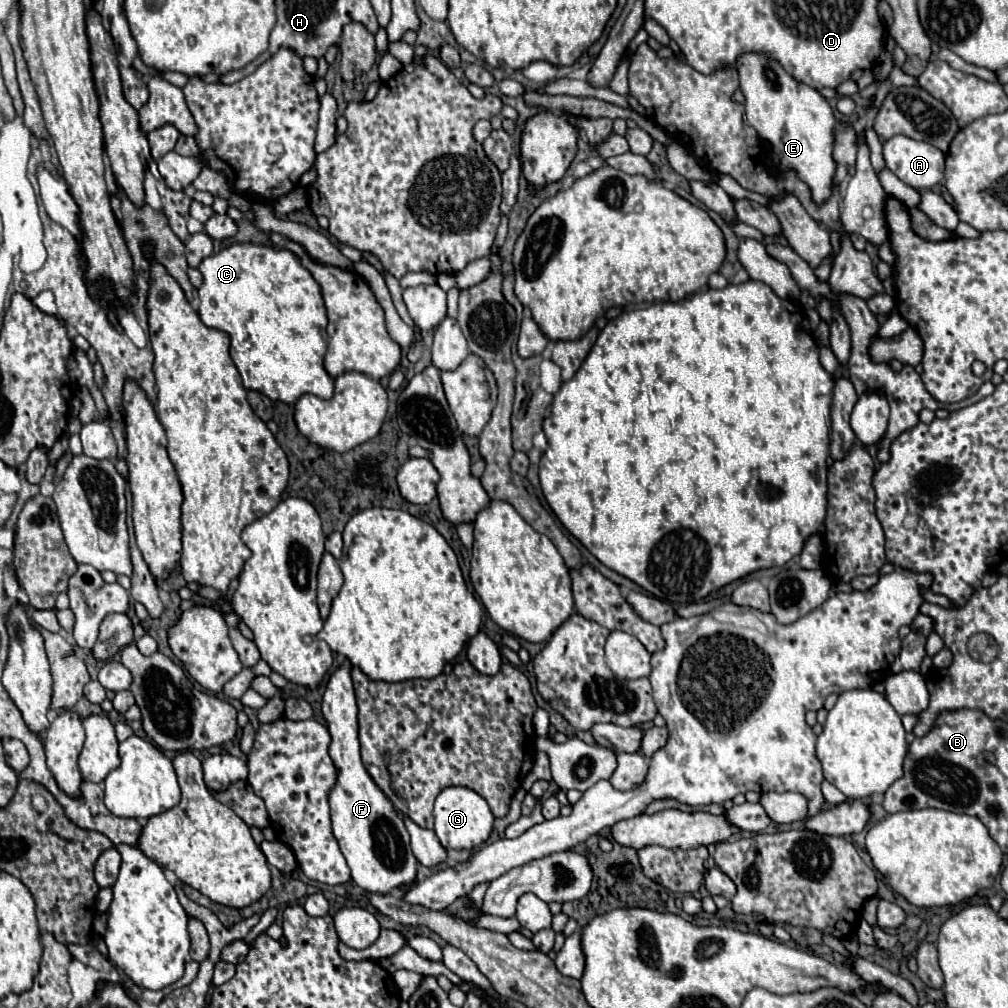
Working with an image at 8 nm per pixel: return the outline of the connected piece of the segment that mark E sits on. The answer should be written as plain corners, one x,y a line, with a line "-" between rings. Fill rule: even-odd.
744,54
738,60
738,74
740,74
740,90
746,98
746,122
758,132
758,136
770,144
772,150
772,162
780,172
796,172
798,180
806,182
812,194
812,200
816,206
822,206
834,190
834,174
836,174
836,162
832,156
834,150
834,128
836,118
830,108
830,104
818,94
818,90
790,78
786,70
772,58
764,54

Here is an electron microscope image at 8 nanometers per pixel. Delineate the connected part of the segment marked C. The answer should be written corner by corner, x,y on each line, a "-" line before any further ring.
238,242
214,256
200,262
198,270
204,276
198,288
202,322
210,328
218,328
230,334
230,354
244,380
246,390
256,390
270,400
286,404
296,402
302,394
314,394
324,400
332,398
334,378
324,370
324,354
328,346
328,318
322,292
312,274
302,266
300,258
290,250
274,250
274,246
262,246
252,242

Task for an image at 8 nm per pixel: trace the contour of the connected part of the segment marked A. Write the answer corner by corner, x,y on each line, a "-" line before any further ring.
894,136
884,142
884,162
904,184
928,190
942,182
946,154
926,142

